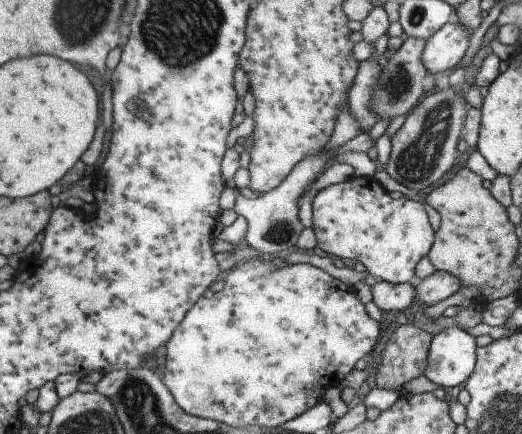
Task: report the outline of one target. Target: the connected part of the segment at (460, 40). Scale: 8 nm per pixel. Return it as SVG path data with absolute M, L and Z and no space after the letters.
M460 20L448 22L434 38L428 40L426 54L422 54L422 60L426 62L426 68L430 74L446 72L460 64L460 60L468 54L470 36L474 32Z

